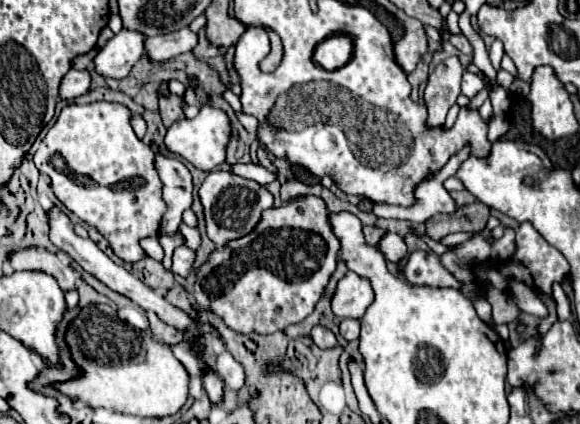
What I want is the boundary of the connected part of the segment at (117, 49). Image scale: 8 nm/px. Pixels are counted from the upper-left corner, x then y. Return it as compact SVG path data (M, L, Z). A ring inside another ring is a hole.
M121 29L95 57L95 69L113 79L129 75L133 65L145 53L145 35L133 29Z

